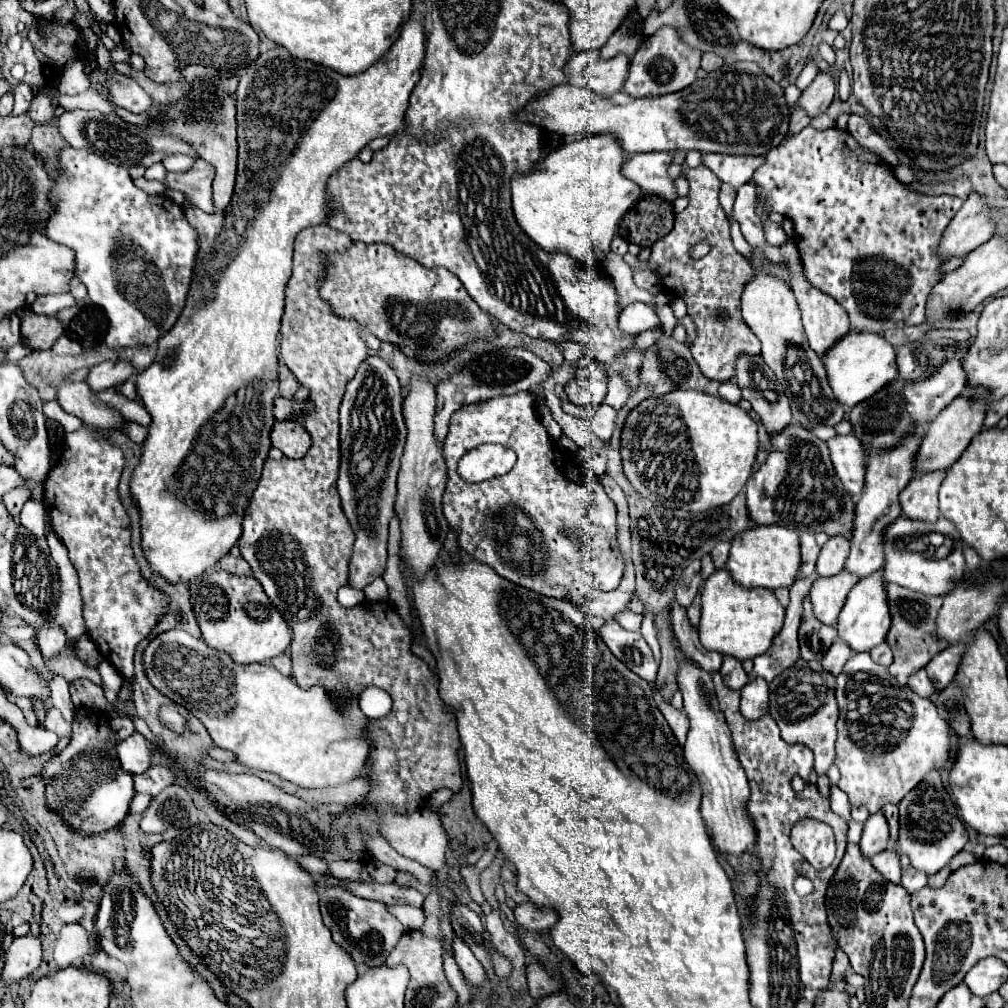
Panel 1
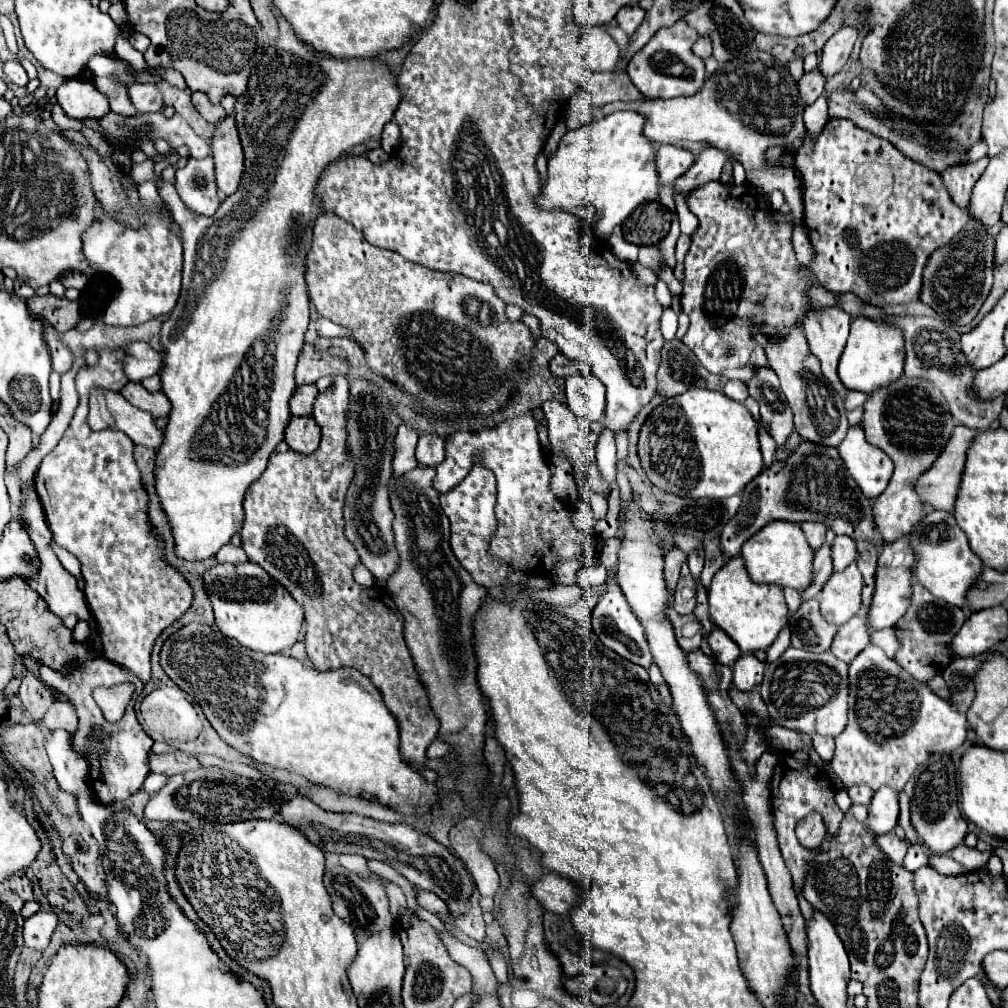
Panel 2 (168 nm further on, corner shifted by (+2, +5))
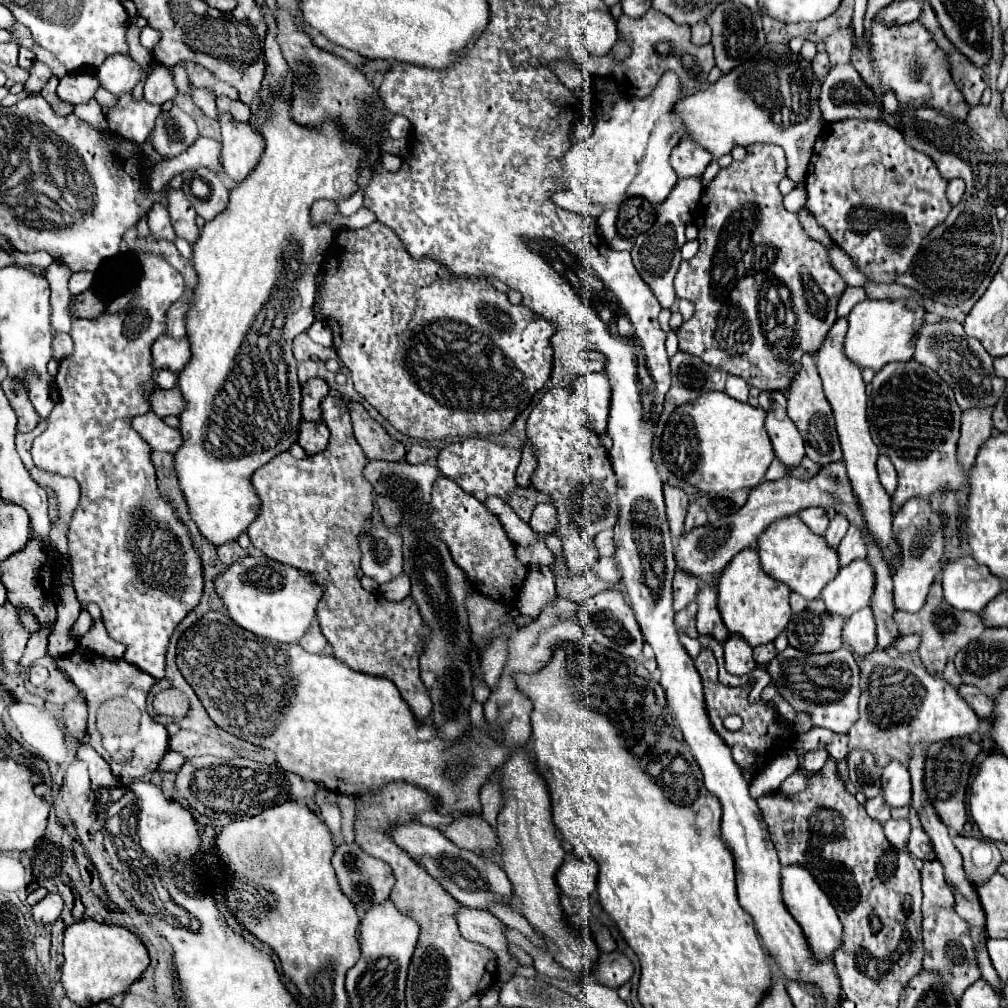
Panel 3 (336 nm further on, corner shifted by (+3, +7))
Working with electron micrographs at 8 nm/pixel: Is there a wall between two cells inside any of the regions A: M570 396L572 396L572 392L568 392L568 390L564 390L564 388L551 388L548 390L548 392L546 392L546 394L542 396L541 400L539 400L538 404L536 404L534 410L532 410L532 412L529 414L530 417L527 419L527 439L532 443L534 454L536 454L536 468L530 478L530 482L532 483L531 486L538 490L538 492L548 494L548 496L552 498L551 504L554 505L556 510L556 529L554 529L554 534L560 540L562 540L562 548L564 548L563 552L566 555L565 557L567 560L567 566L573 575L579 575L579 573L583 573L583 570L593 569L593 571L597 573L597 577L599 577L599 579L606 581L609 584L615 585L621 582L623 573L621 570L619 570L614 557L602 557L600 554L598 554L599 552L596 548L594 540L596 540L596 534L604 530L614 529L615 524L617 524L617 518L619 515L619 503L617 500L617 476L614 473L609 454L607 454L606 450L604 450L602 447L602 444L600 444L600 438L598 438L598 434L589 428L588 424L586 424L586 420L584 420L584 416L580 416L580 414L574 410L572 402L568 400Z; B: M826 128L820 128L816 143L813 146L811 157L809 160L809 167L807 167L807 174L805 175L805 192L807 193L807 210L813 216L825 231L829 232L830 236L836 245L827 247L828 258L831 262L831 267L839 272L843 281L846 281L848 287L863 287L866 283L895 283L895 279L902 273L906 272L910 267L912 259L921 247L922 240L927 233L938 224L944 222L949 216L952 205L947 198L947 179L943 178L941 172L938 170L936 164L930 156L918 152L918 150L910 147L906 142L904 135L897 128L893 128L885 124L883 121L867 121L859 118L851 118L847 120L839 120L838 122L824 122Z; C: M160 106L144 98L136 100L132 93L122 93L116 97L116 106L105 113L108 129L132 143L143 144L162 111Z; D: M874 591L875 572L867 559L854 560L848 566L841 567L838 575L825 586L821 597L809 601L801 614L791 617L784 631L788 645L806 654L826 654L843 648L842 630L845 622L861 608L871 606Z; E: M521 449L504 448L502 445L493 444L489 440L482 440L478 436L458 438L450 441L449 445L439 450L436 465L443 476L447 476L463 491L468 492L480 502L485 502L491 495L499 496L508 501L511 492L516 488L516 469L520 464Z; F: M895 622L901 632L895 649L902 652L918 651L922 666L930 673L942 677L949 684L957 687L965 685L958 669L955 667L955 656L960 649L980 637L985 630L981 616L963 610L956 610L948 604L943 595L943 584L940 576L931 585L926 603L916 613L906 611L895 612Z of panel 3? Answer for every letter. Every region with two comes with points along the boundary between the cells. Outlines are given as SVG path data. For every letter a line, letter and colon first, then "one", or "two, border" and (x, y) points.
A: one
B: two, border (836, 245), (854, 261), (854, 264), (868, 281)
C: one
D: two, border (821, 597), (824, 605), (831, 613), (841, 614), (846, 619)
E: one
F: two, border (901, 635), (917, 634), (920, 639), (917, 650)

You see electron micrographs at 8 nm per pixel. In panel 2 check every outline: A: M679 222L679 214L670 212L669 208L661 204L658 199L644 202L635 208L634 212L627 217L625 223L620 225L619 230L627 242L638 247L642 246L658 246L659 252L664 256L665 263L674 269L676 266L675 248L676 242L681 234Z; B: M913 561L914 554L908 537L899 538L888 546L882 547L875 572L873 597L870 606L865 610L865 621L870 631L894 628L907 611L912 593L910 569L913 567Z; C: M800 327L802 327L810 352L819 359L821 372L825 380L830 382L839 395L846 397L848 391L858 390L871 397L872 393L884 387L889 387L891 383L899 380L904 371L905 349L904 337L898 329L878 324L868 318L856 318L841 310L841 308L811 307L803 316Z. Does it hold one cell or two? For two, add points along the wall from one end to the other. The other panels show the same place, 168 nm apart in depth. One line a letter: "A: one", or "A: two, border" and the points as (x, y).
A: two, border (671, 212), (669, 229), (656, 245)
B: one
C: two, border (853, 320), (849, 325), (848, 336), (837, 363), (839, 380), (848, 390)

